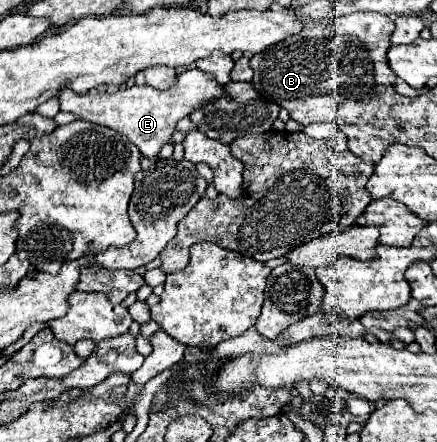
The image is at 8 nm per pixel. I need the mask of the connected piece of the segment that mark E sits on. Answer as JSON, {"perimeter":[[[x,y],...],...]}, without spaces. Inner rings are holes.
{"perimeter":[[[190,69],[182,75],[178,75],[176,85],[166,91],[158,91],[154,87],[126,87],[116,93],[98,93],[98,91],[88,91],[86,95],[78,95],[72,89],[62,89],[58,99],[62,111],[70,111],[86,121],[106,125],[122,135],[126,135],[144,157],[156,157],[162,149],[162,145],[170,143],[170,137],[176,129],[176,123],[184,117],[188,117],[192,111],[198,107],[212,103],[220,97],[224,97],[226,91],[218,81],[200,69]]]}

